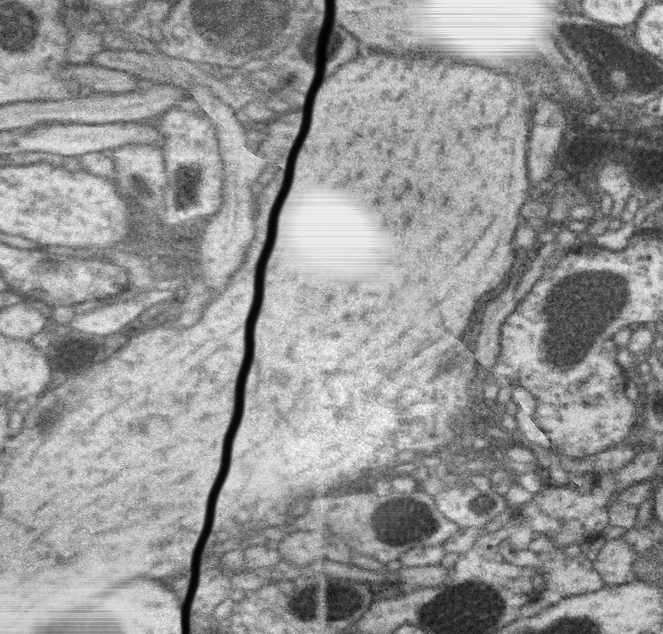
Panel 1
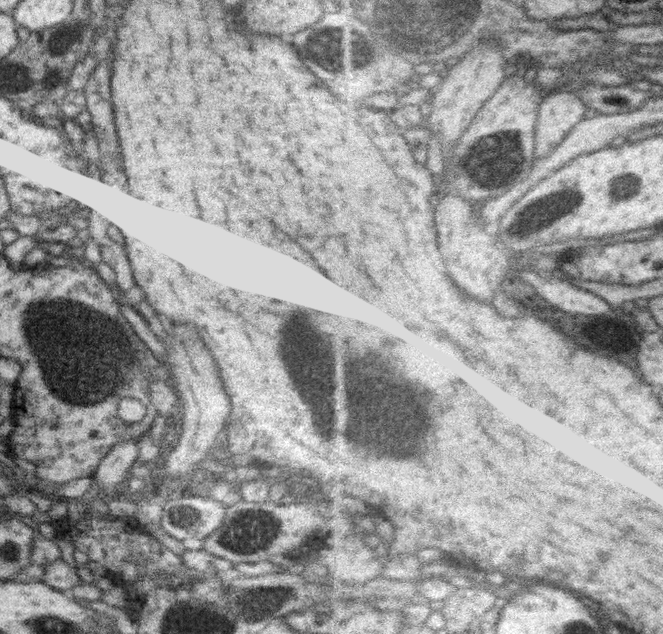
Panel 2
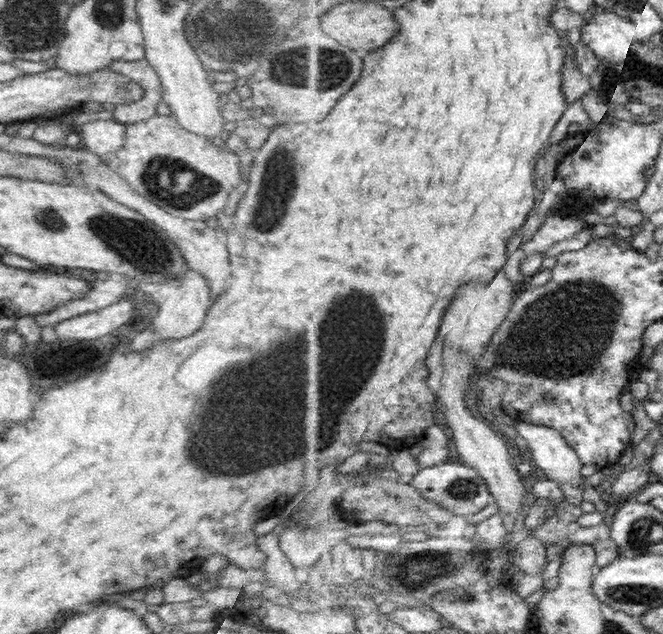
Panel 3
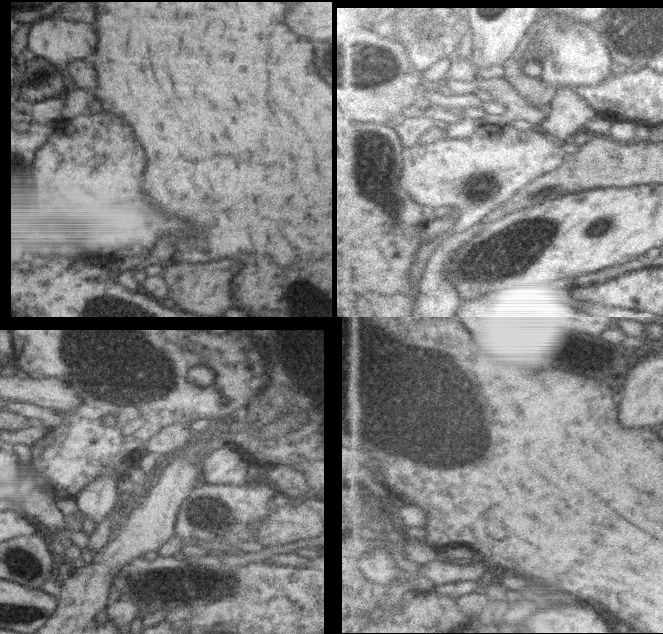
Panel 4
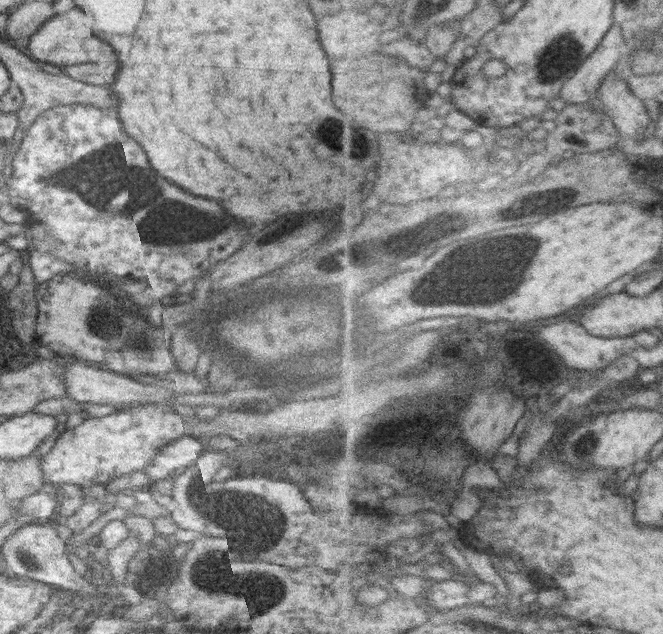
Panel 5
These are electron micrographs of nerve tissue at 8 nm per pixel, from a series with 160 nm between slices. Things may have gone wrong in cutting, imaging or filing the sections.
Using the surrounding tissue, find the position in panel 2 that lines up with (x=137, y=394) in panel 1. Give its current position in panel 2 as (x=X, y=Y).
(x=551, y=372)

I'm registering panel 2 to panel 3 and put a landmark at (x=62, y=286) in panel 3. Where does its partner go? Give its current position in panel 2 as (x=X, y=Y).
(x=598, y=266)

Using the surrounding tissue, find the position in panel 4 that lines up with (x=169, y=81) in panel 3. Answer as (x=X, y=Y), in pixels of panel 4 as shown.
(x=491, y=79)

